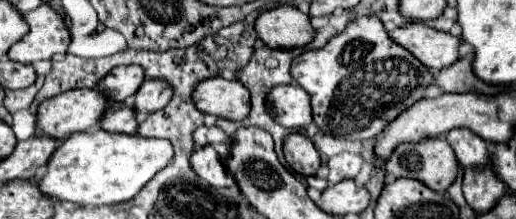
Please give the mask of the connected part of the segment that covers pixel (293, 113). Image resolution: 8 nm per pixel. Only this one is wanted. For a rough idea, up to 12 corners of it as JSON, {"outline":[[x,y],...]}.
{"outline":[[299,84],[277,86],[267,108],[281,126],[313,122],[311,96]]}

